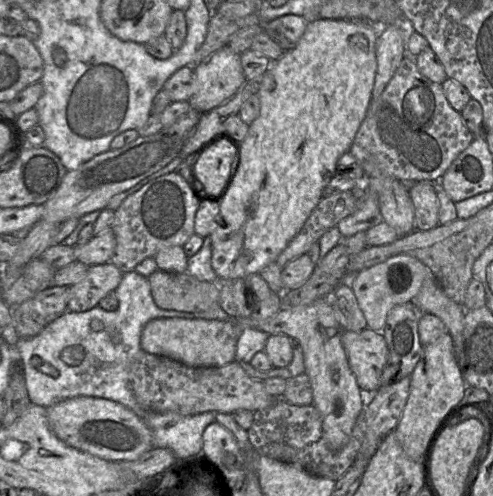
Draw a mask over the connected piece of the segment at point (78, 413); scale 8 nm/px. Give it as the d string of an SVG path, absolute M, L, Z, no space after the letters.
M81 396L47 408L51 431L70 447L103 460L132 461L153 448L150 428L133 411L112 400Z

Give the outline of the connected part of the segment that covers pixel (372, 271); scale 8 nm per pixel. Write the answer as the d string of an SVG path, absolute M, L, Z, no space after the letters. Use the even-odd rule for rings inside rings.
M398 254L350 276L349 283L364 314L367 328L382 332L387 313L396 305L414 302L423 281L429 275L433 274L420 260L408 254Z

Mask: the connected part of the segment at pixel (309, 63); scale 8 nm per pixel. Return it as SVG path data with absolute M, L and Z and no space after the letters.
M318 19L307 24L307 27L291 50L284 51L276 61L272 61L269 69L258 80L258 97L260 100L260 113L249 125L248 133L241 142L241 158L238 172L234 181L220 204L220 212L217 215L210 237L212 240L212 267L219 279L246 278L250 274L260 271L271 262L275 262L280 253L289 242L298 234L313 209L322 198L323 190L336 174L336 163L351 147L354 137L363 121L369 104L377 69L375 43L378 37L378 29L369 21L349 21L342 19Z

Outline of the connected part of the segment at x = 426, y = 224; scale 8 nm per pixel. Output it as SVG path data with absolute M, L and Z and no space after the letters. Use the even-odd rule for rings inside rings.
M429 181L406 183L414 206L414 227L429 230L439 225L437 184Z

